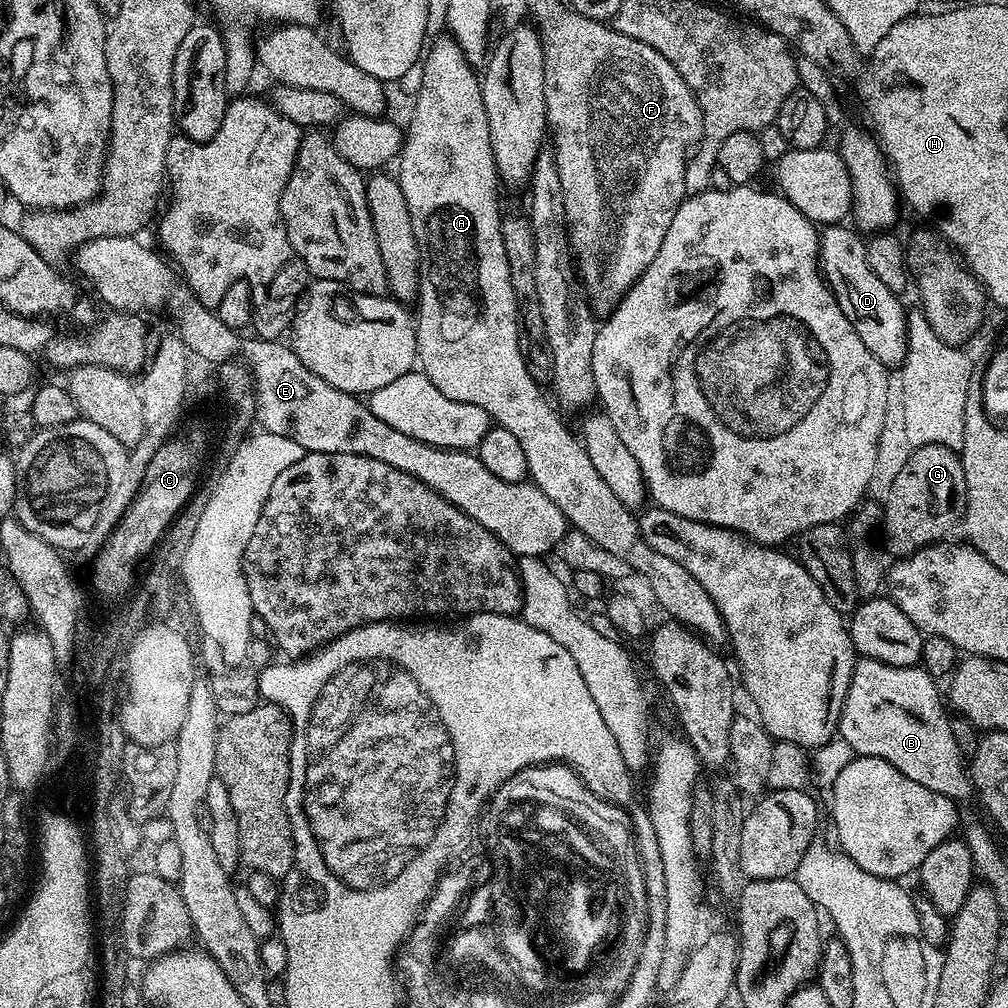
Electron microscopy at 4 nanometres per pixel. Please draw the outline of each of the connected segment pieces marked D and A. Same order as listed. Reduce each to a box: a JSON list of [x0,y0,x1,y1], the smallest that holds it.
[[820,223,907,370],[398,34,729,646]]

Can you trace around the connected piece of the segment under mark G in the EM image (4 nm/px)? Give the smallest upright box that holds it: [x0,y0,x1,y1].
[882,444,967,558]

